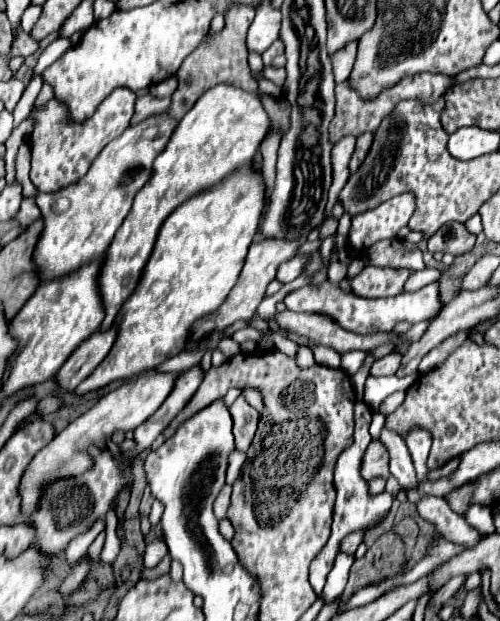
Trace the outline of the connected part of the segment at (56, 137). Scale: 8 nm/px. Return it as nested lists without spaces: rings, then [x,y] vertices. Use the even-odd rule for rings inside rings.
[[[120,86],[84,122],[72,120],[70,110],[58,98],[46,102],[40,108],[32,108],[30,116],[34,120],[34,130],[30,134],[30,150],[32,150],[30,178],[34,186],[40,192],[58,192],[68,184],[78,182],[88,172],[92,160],[104,150],[104,146],[114,138],[118,138],[130,126],[134,102],[136,94],[130,88]]]

